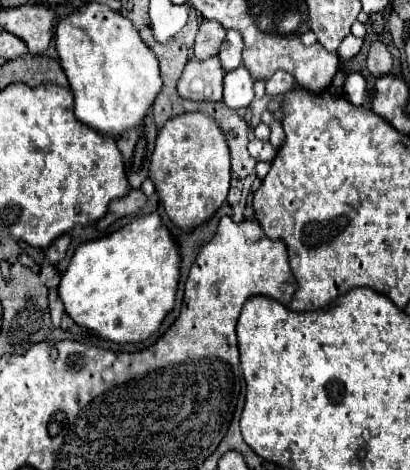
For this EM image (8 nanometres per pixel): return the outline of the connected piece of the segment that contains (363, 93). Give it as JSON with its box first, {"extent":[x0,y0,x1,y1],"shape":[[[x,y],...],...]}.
{"extent":[344,73,372,105],"shape":[[[350,73],[344,83],[344,91],[354,105],[368,105],[372,99],[372,87],[362,73]]]}

